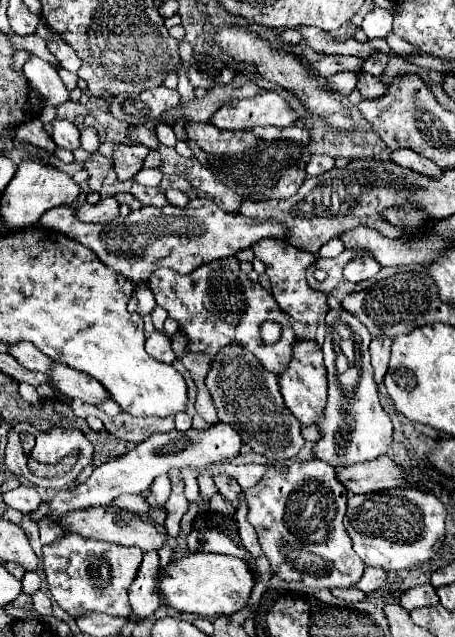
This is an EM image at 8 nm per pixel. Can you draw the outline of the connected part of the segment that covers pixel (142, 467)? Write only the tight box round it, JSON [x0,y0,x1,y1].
[38,422,242,545]

